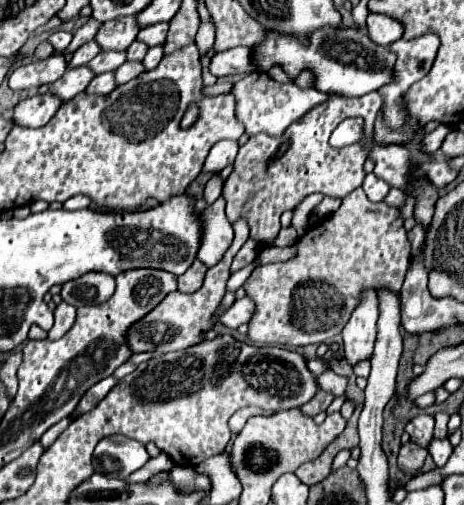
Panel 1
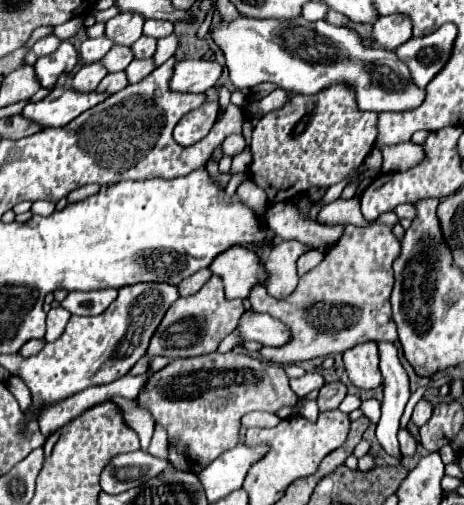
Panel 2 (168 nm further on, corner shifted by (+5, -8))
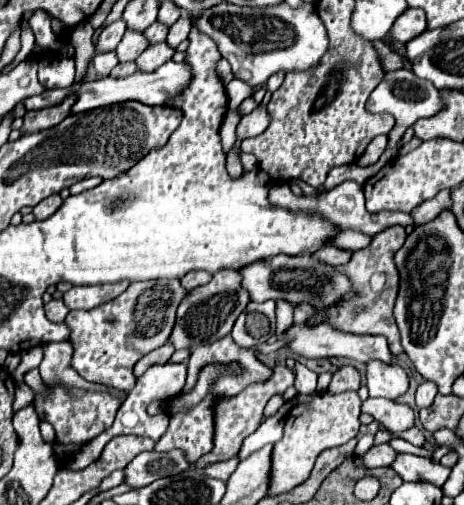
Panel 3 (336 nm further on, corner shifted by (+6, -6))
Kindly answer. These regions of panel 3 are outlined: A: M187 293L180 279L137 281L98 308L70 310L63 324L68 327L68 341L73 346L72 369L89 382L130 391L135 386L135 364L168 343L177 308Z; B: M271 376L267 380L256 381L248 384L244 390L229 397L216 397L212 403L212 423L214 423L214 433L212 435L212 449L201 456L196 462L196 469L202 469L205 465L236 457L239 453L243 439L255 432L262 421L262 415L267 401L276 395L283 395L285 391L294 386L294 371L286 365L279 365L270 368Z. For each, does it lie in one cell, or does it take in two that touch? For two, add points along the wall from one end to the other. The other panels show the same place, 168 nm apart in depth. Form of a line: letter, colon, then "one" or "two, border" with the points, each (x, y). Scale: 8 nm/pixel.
A: one
B: one

